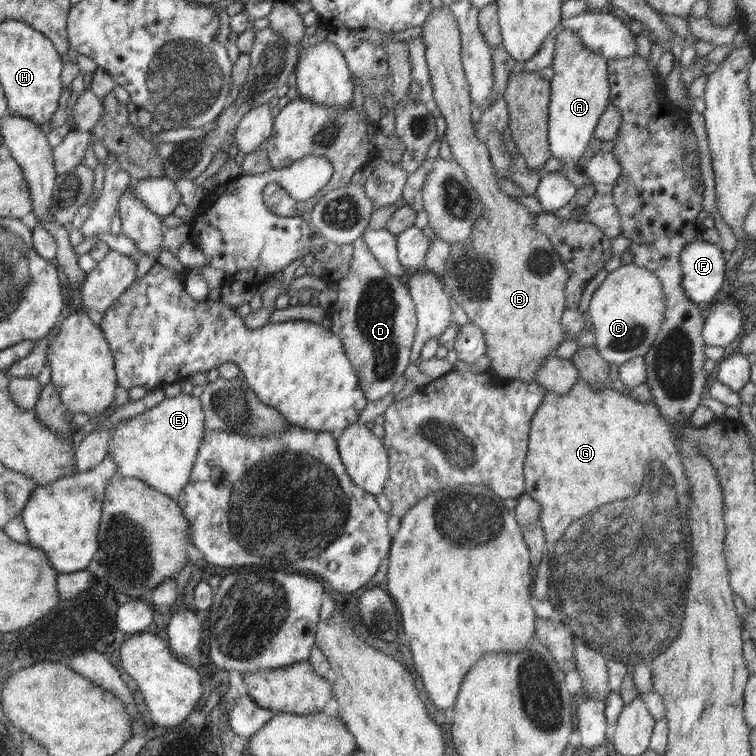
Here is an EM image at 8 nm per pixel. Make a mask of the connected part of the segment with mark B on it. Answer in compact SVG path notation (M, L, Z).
M446 5L439 9L433 8L422 27L421 37L426 47L425 59L431 74L433 97L439 109L438 114L444 118L447 126L444 140L453 154L453 160L464 169L468 182L478 193L478 199L483 206L471 230L471 241L467 245L450 245L451 253L449 261L446 261L446 272L437 275L443 283L444 292L462 307L470 319L470 324L483 332L487 346L485 354L491 360L489 370L505 379L535 382L538 367L546 357L555 356L556 349L564 340L563 334L566 330L562 326L561 316L567 307L565 286L568 272L549 238L533 227L535 215L531 209L518 204L498 188L498 176L495 174L487 144L474 134L470 119L473 102L462 65L462 39L450 9Z

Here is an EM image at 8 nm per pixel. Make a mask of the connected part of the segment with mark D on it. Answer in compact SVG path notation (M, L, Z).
M362 237L351 245L352 264L338 282L338 299L334 302L334 310L341 315L330 315L332 323L329 329L342 341L359 386L367 402L373 404L392 392L394 382L411 363L410 350L415 339L417 314L406 282L380 266Z

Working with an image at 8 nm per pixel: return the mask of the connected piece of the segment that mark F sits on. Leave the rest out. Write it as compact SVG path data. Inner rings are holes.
M697 239L682 249L679 259L685 295L699 306L715 299L724 284L728 259L721 247Z

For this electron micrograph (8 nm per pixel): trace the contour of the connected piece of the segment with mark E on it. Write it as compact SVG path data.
M180 393L175 398L165 398L144 414L118 422L109 442L108 454L116 462L120 476L139 478L166 496L176 498L190 480L204 430L199 398Z

